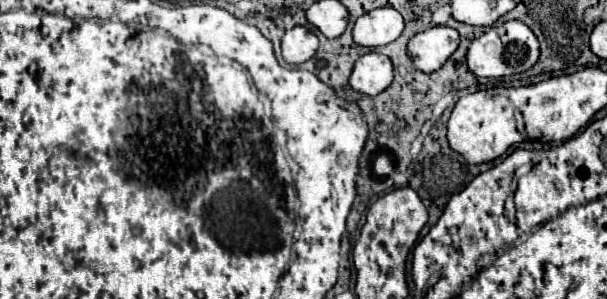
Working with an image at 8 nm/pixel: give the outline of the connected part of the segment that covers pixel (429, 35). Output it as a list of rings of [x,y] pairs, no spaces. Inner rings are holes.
[[[430,27],[422,33],[416,33],[410,43],[408,51],[412,55],[414,65],[424,73],[438,71],[448,57],[458,49],[460,35],[452,27]]]

